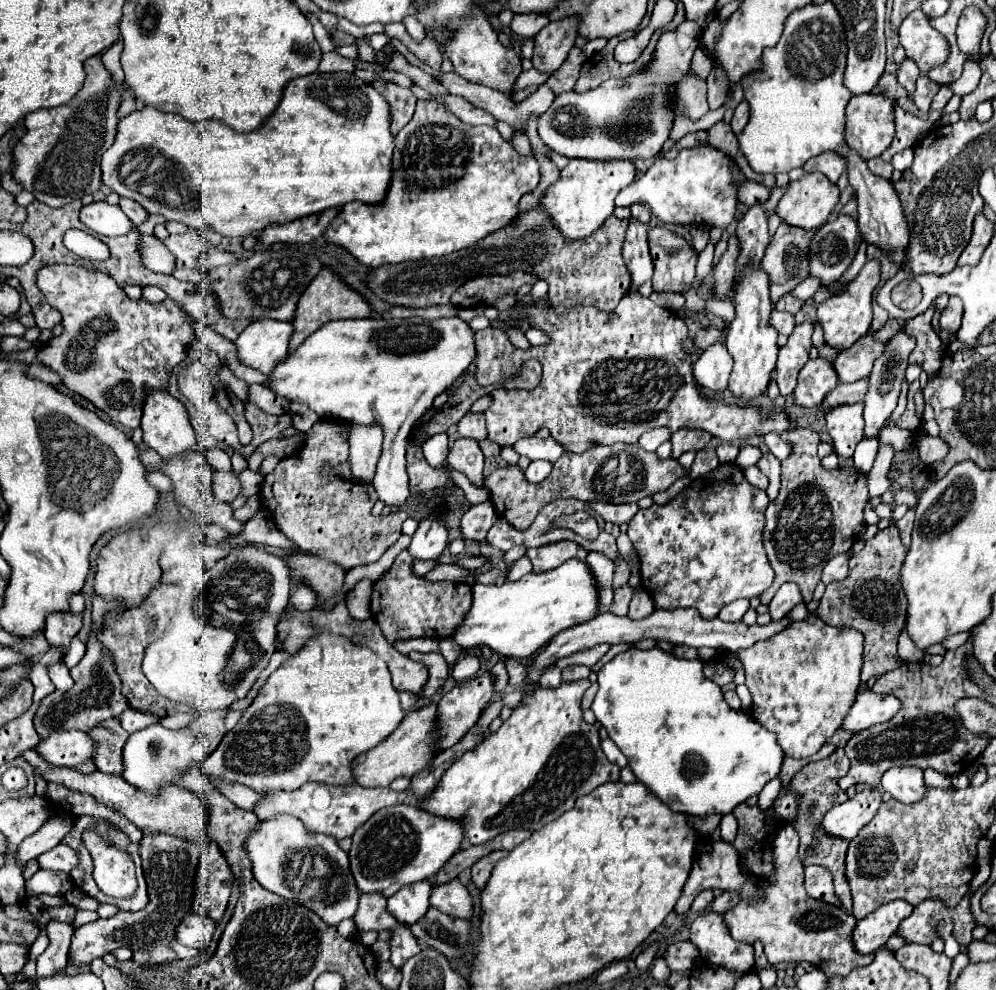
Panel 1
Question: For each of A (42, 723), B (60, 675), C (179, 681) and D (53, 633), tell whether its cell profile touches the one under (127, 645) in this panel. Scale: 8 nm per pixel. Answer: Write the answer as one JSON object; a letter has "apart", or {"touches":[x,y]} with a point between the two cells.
{"A":{"touches":[112,654]},"B":"apart","C":{"touches":[149,680]},"D":"apart"}

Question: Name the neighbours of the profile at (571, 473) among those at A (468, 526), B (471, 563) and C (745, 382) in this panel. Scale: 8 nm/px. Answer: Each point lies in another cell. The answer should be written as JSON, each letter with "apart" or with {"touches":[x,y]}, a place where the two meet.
{"A":{"touches":[494,508]},"B":"apart","C":"apart"}

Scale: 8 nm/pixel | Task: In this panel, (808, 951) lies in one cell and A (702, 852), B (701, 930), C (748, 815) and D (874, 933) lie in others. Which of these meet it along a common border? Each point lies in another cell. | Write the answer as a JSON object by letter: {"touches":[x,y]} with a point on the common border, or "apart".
{"A":{"touches":[753,897]},"B":{"touches":[731,934]},"C":{"touches":[772,855]},"D":{"touches":[853,943]}}

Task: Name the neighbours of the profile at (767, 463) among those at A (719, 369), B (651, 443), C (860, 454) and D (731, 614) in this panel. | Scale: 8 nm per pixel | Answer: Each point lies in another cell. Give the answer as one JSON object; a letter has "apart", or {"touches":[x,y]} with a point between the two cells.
{"A":"apart","B":"apart","C":"apart","D":"apart"}

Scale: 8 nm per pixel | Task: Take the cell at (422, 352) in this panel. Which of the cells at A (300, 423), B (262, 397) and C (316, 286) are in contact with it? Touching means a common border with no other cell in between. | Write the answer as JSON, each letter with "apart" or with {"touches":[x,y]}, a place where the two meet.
{"A":{"touches":[307,406]},"B":{"touches":[276,393]},"C":{"touches":[323,325]}}

